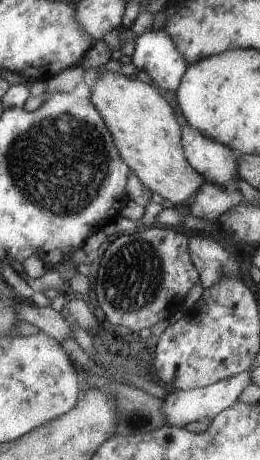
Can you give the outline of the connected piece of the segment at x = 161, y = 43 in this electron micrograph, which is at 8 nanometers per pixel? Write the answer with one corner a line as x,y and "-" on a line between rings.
163,28
140,34
137,43
130,66
147,73
156,87
177,94
190,65
176,41

